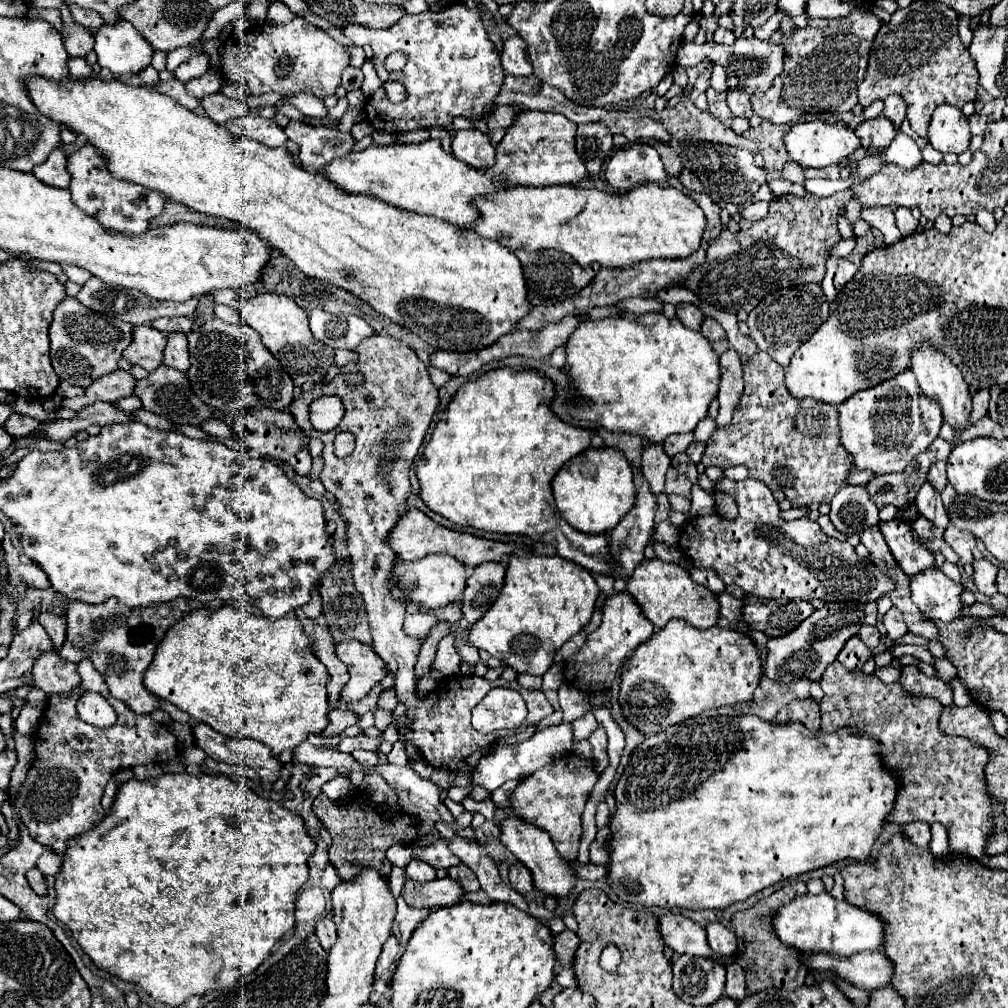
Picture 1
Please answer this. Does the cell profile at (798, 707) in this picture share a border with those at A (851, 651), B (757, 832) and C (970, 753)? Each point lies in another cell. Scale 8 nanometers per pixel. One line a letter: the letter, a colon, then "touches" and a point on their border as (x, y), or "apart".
A: apart
B: touches (799, 723)
C: touches (820, 716)

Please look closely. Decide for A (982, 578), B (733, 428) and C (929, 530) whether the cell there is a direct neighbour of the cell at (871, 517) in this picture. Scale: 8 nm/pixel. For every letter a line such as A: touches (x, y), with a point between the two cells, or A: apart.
A: apart
B: touches (836, 493)
C: apart

